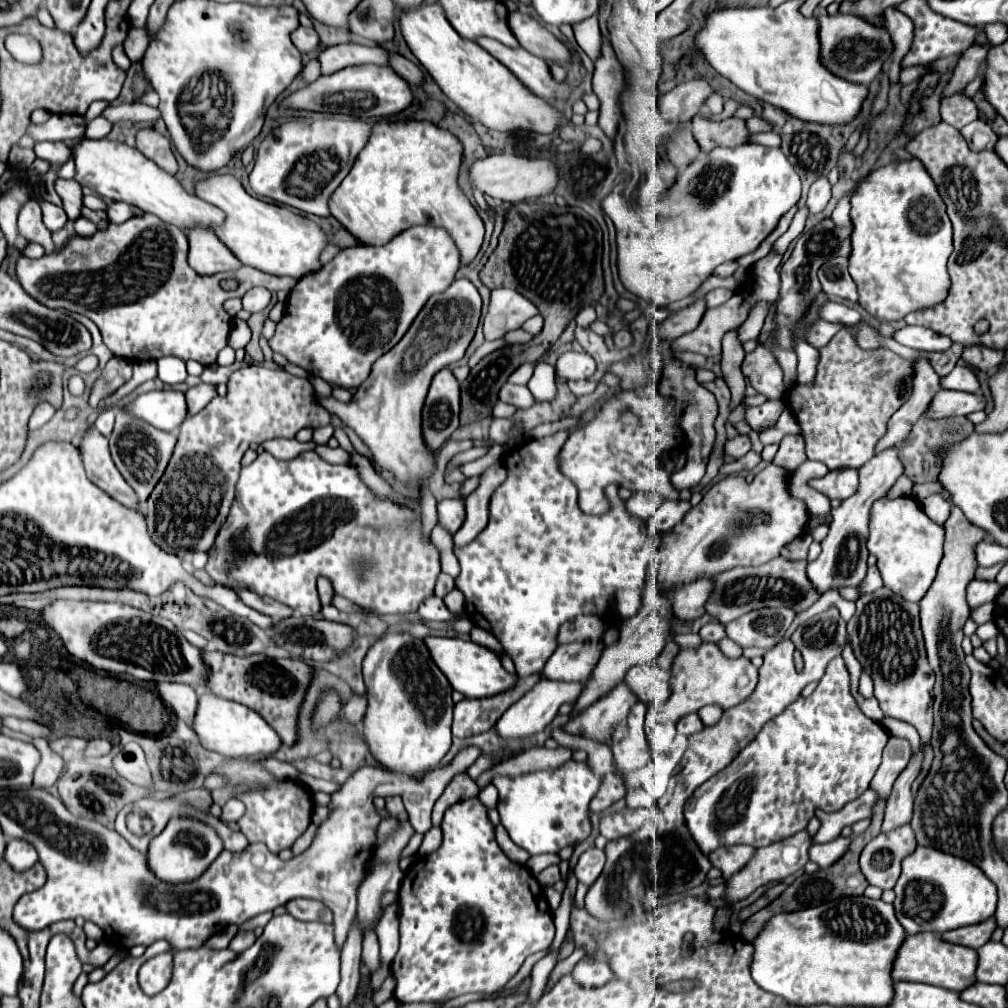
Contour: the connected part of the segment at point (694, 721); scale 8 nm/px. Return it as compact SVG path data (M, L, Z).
M691 713L687 717L683 717L679 723L677 723L677 731L683 733L683 735L693 735L693 733L699 733L703 729L703 721L699 719L697 713Z

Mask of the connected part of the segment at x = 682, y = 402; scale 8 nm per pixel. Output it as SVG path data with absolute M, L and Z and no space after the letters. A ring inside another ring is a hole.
M677 359L665 361L659 391L663 395L673 395L677 399L677 405L681 409L681 427L683 427L685 437L687 437L687 447L685 447L687 461L685 461L683 469L679 469L679 471L675 471L671 475L671 483L673 483L673 487L677 491L693 489L701 481L701 477L705 475L709 453L711 453L713 441L715 441L715 427L713 427L715 417L717 417L715 395L711 391L707 391L701 383L697 383L695 373L693 373L693 369L689 365L685 365L683 361L677 361Z

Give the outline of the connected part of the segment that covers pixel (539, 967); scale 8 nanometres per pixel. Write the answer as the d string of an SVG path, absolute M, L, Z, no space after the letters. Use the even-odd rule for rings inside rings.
M557 951L545 955L543 959L539 959L539 961L533 965L533 971L531 971L531 989L529 989L529 999L531 999L533 1003L543 997L545 981L547 981L549 973L551 973L553 967L555 967L555 959L557 959Z

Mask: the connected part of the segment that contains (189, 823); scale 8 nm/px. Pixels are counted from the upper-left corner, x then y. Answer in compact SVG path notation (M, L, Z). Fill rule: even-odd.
M173 815L171 821L167 823L167 827L151 841L147 861L151 865L151 871L161 881L183 883L183 881L193 881L195 877L199 877L215 861L215 857L221 851L223 851L223 841L211 825L197 821L193 817ZM195 837L197 837L197 843L195 843Z

